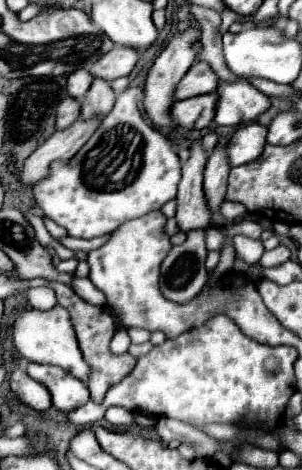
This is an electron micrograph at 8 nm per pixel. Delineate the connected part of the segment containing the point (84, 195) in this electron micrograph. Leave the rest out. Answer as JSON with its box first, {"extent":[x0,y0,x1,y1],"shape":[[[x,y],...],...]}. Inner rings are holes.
{"extent":[34,88,180,238],"shape":[[[140,88],[124,90],[112,112],[92,138],[68,162],[54,162],[50,176],[34,186],[36,204],[74,238],[96,238],[114,232],[122,222],[140,218],[176,198],[180,158],[172,142],[142,118],[136,96]]]}

